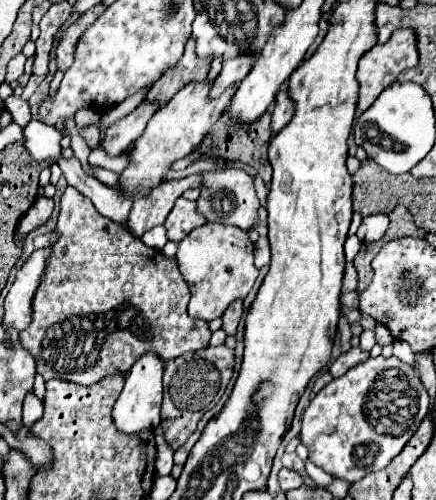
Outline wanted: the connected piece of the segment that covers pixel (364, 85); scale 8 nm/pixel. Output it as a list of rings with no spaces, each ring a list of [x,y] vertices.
[[[400,29],[394,31],[392,39],[386,45],[374,45],[358,63],[358,85],[360,85],[360,95],[358,95],[358,111],[366,111],[374,99],[396,81],[398,73],[402,73],[404,69],[412,69],[418,65],[418,51],[416,51],[416,35],[412,29]]]

